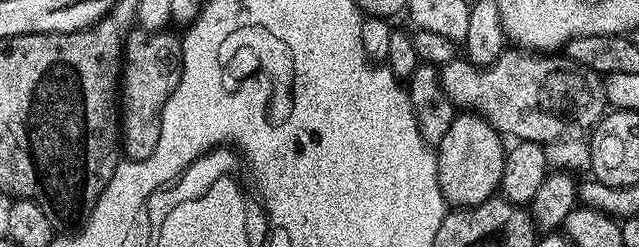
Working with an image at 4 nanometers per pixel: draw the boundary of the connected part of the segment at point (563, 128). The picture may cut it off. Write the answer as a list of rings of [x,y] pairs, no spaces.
[[[517,46],[507,47],[496,62],[485,66],[465,58],[441,65],[444,92],[455,109],[482,115],[503,137],[531,140],[543,146],[589,133],[606,115],[606,81],[596,70],[565,54],[539,54]]]

